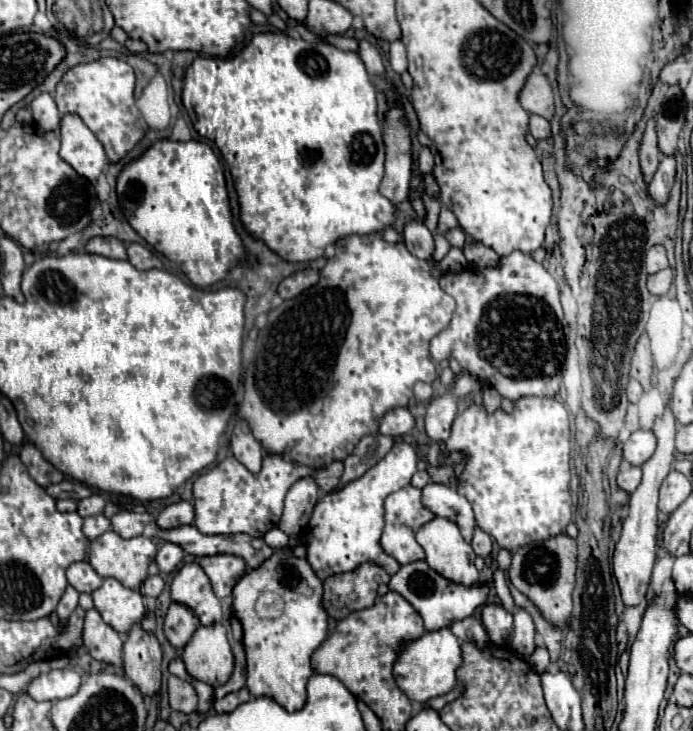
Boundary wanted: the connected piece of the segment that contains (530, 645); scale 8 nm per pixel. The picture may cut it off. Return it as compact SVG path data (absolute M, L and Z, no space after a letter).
M521 608L515 612L515 628L513 628L513 636L511 636L511 648L525 662L531 658L531 654L535 650L535 624L533 624L531 616Z

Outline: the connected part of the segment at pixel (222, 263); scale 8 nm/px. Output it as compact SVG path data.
M169 138L157 140L139 158L131 160L119 172L117 198L131 228L157 252L161 252L165 258L175 262L181 268L181 272L199 288L207 288L223 280L231 270L231 266L235 264L235 260L241 260L245 256L243 244L235 234L231 222L223 168L207 142L199 142L199 140L175 142Z

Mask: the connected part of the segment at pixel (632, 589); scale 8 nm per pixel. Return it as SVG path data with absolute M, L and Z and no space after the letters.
M665 406L663 416L659 416L653 424L653 434L657 438L657 448L655 454L641 466L643 468L643 480L637 486L637 490L629 498L629 514L623 520L623 532L621 538L615 546L613 554L613 574L617 578L621 596L625 606L637 606L645 600L647 584L651 578L651 570L655 564L657 556L657 500L659 500L659 488L667 474L673 468L673 458L675 458L675 418L671 414L671 408Z

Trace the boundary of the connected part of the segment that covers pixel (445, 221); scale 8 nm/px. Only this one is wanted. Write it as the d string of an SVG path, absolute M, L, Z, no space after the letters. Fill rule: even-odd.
M441 206L441 214L439 214L439 222L437 222L437 234L445 234L455 226L457 226L457 218L453 216L453 212L449 208Z

